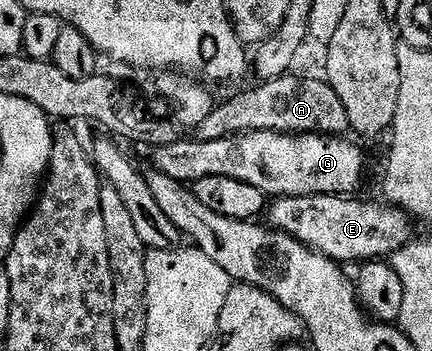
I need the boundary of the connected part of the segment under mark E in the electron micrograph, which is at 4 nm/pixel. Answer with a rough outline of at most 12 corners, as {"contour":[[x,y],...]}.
{"contour":[[284,195],[276,231],[340,265],[382,260],[413,238],[400,207]]}

